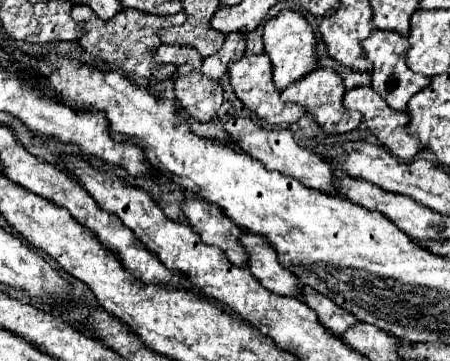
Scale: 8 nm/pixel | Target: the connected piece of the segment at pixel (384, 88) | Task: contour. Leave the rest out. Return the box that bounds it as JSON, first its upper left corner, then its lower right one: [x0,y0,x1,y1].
[363,29,431,111]

